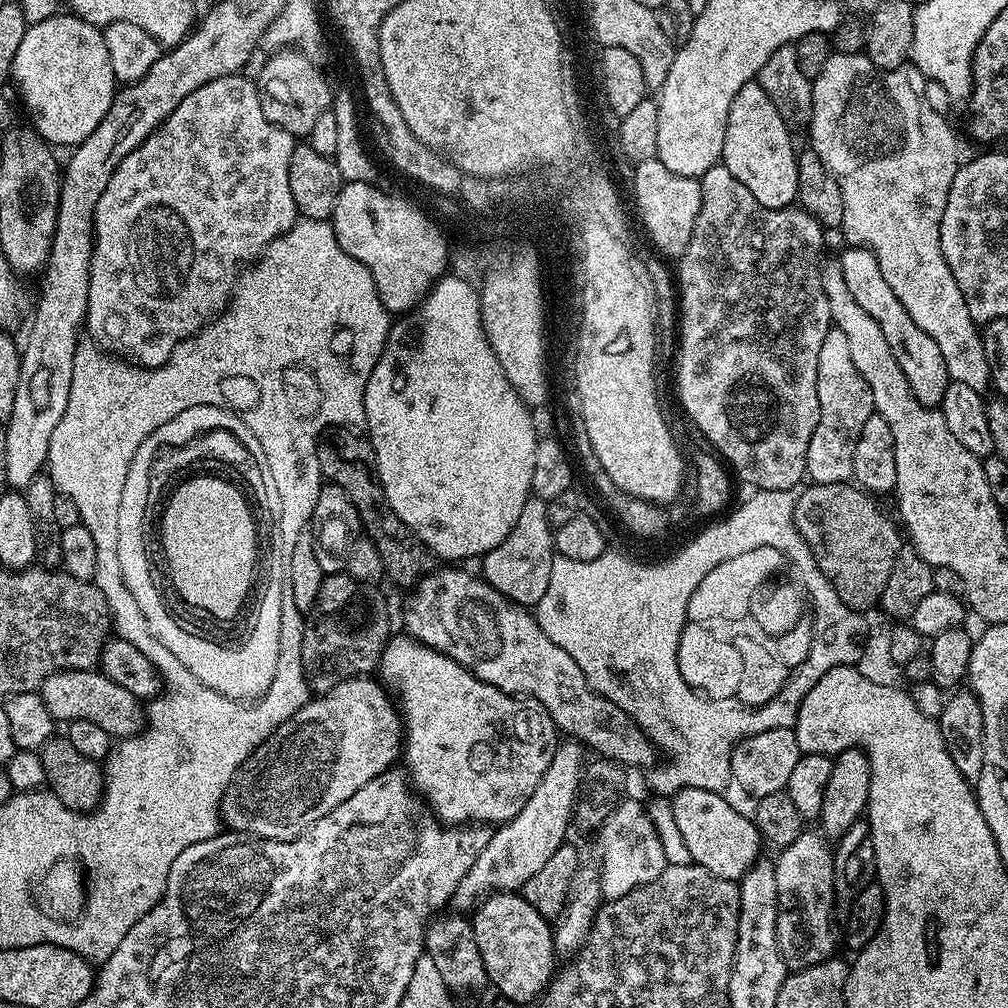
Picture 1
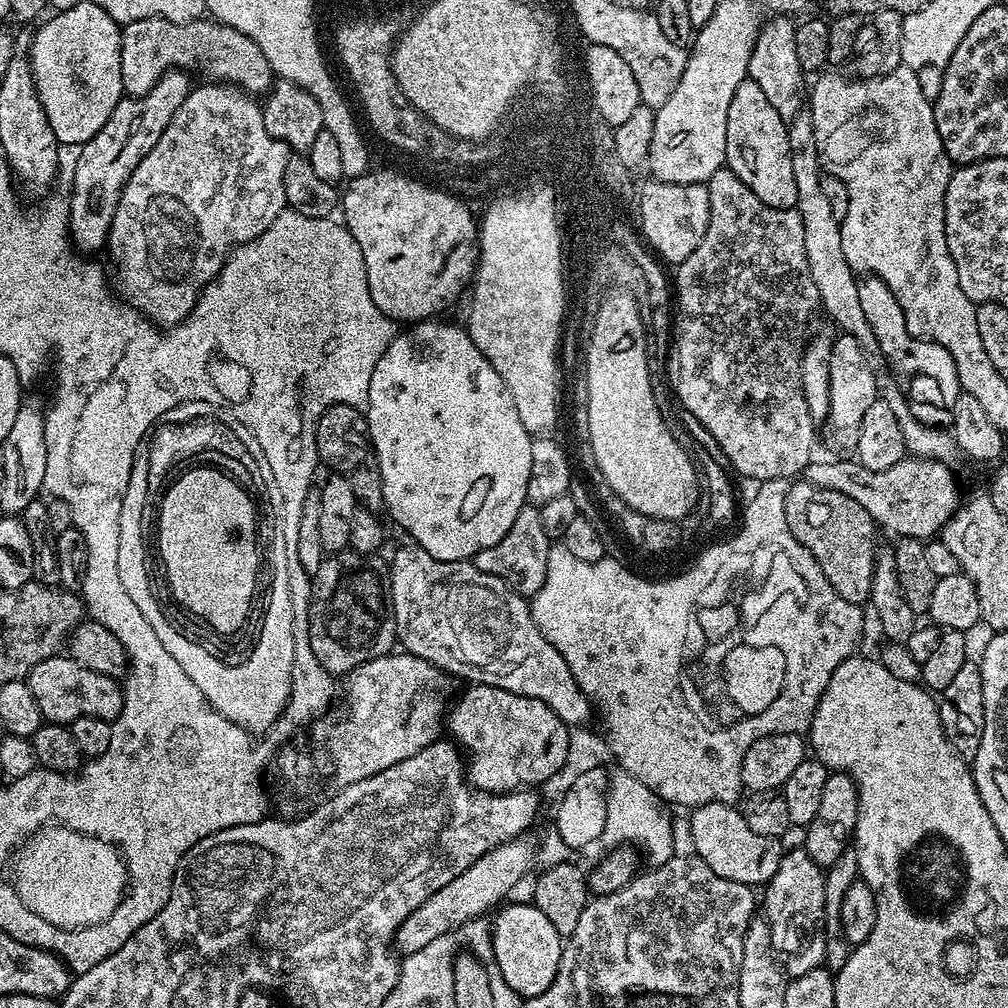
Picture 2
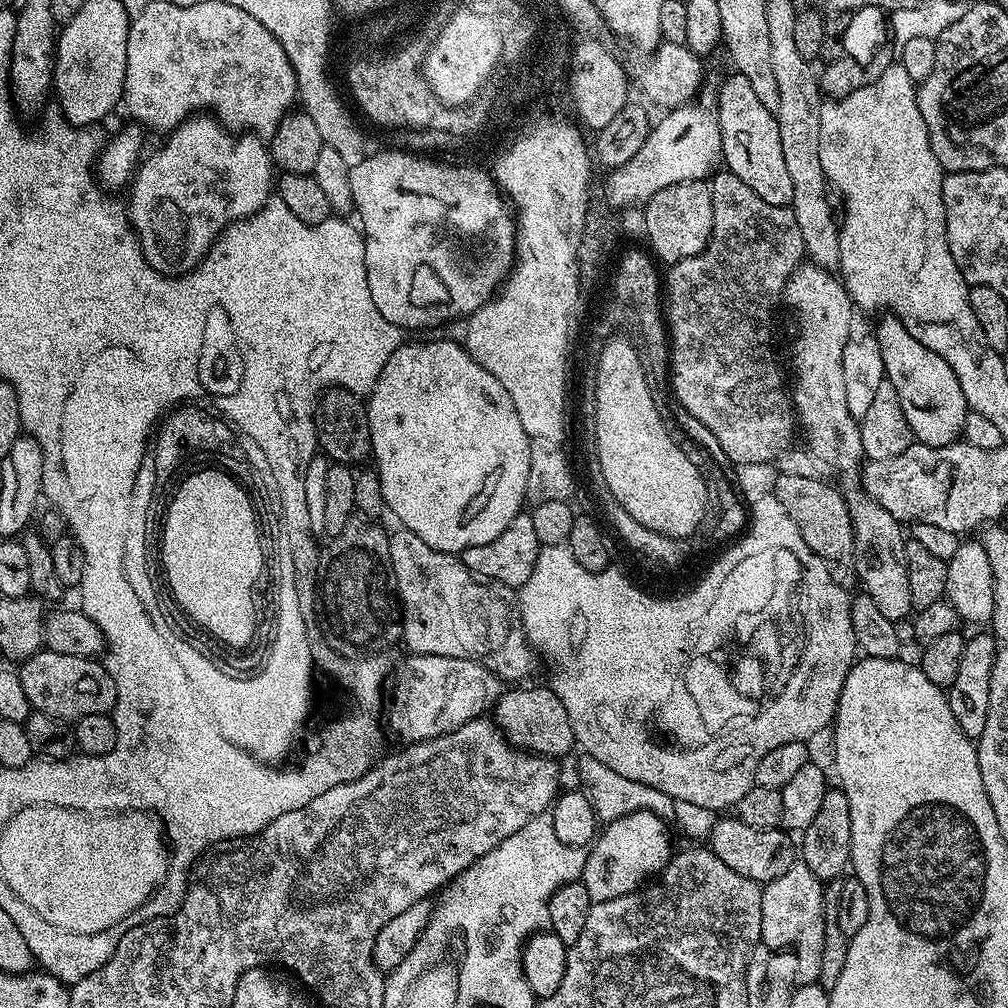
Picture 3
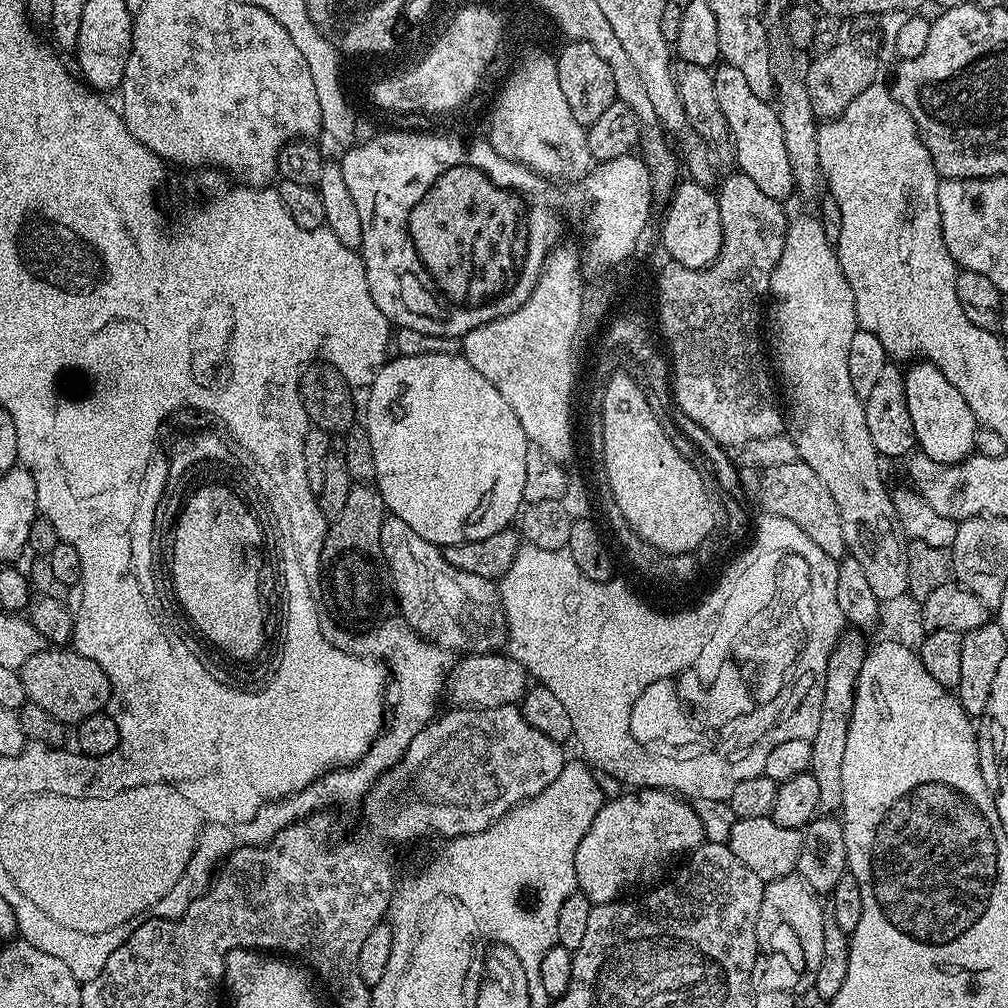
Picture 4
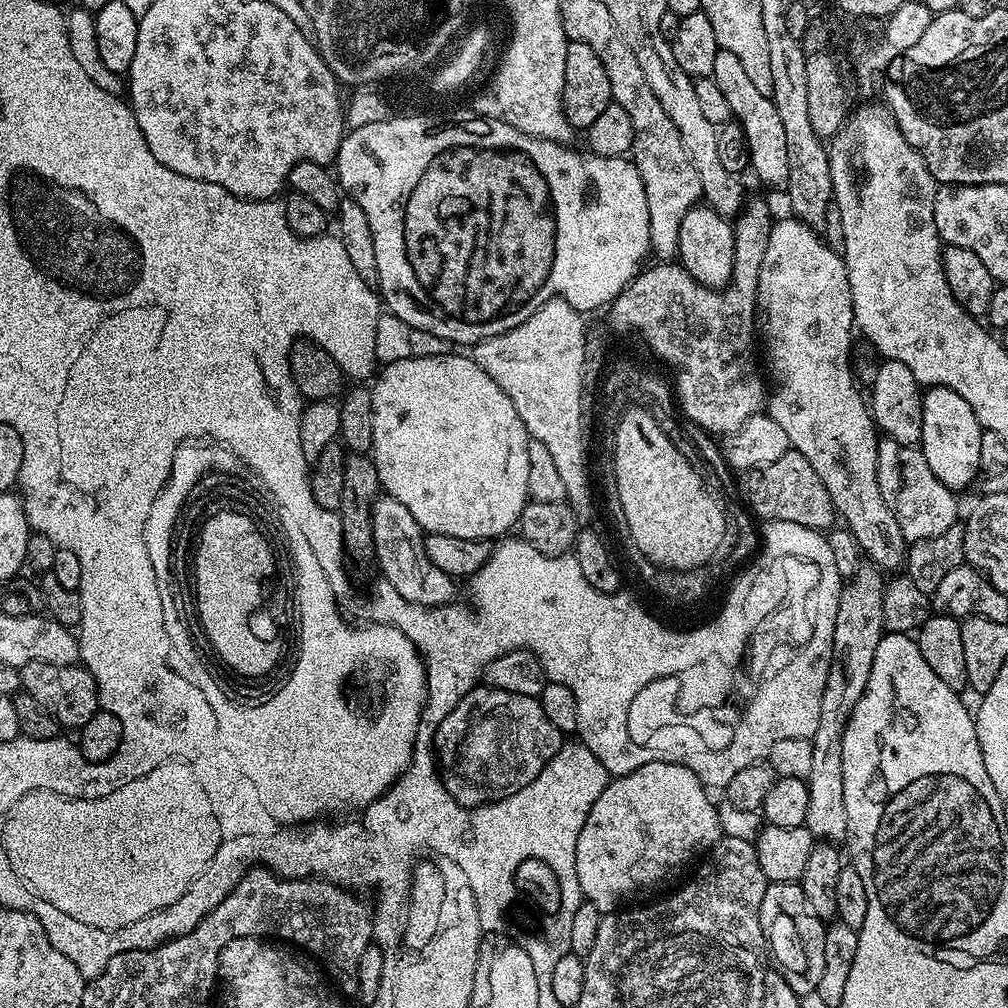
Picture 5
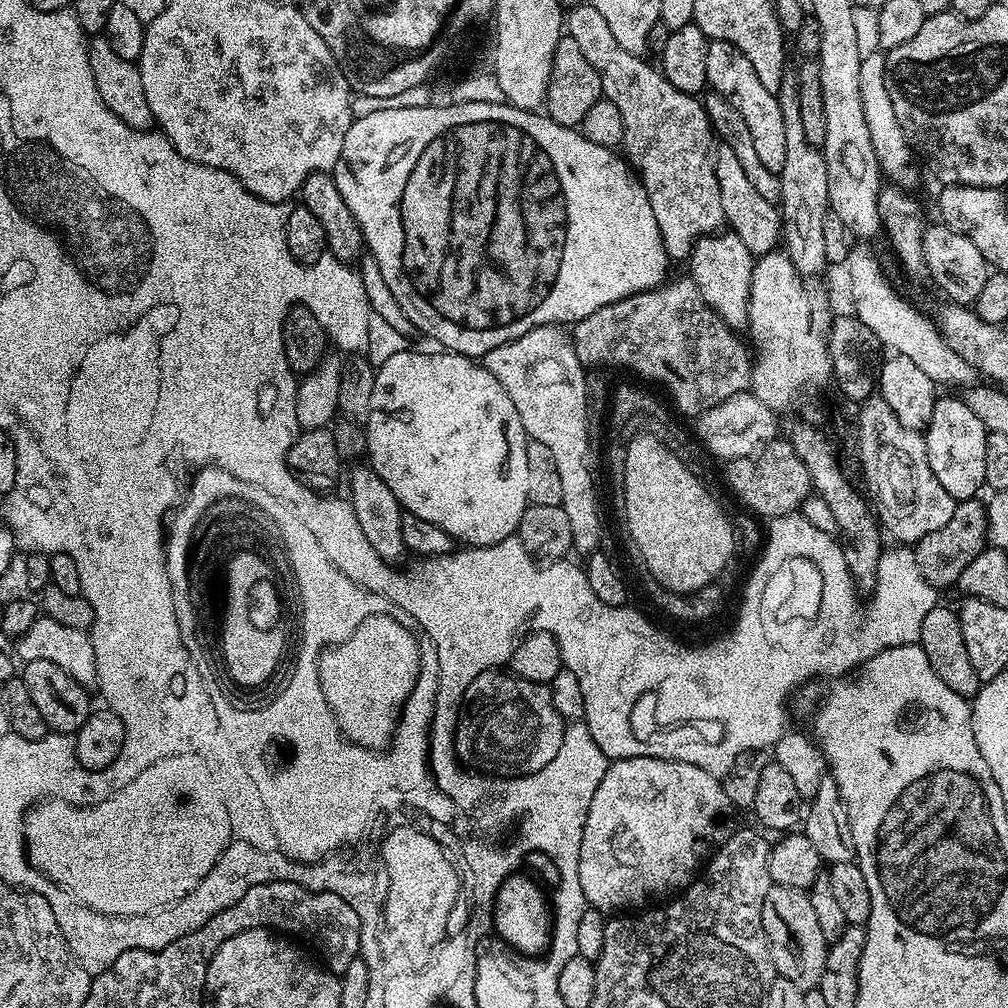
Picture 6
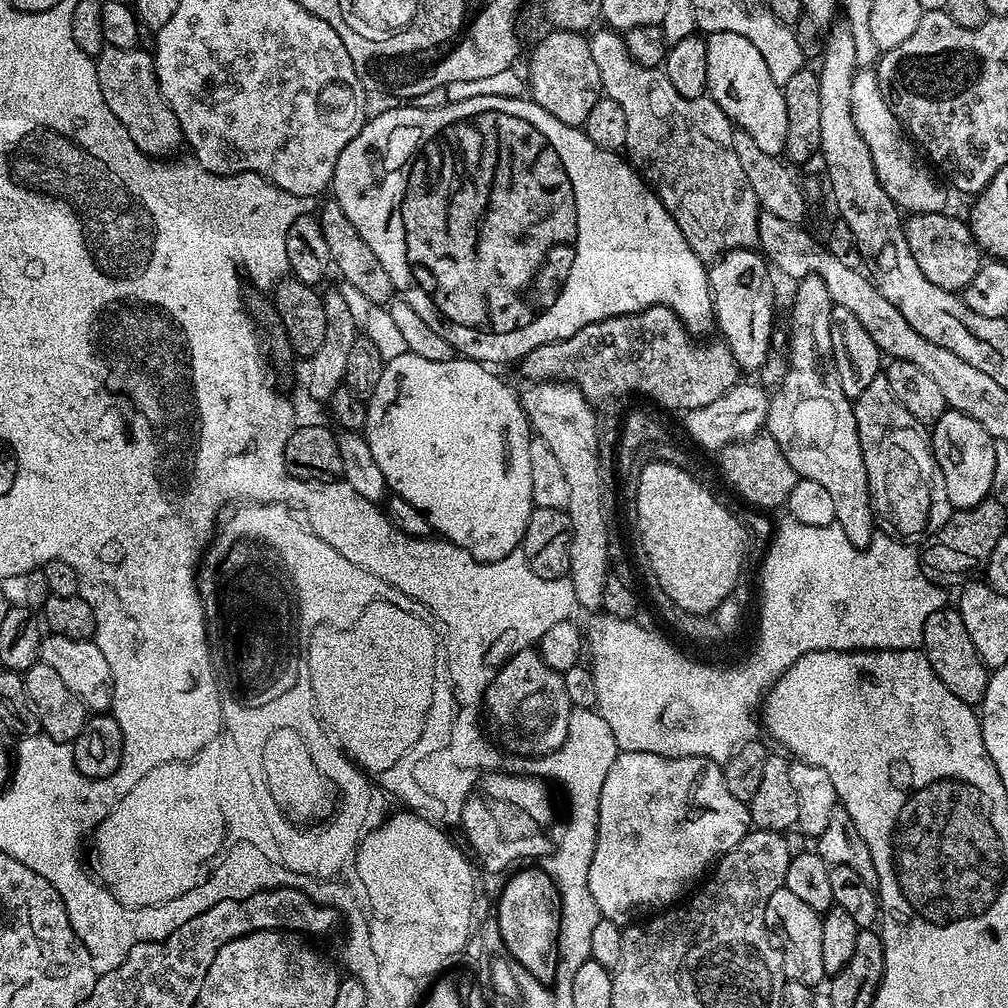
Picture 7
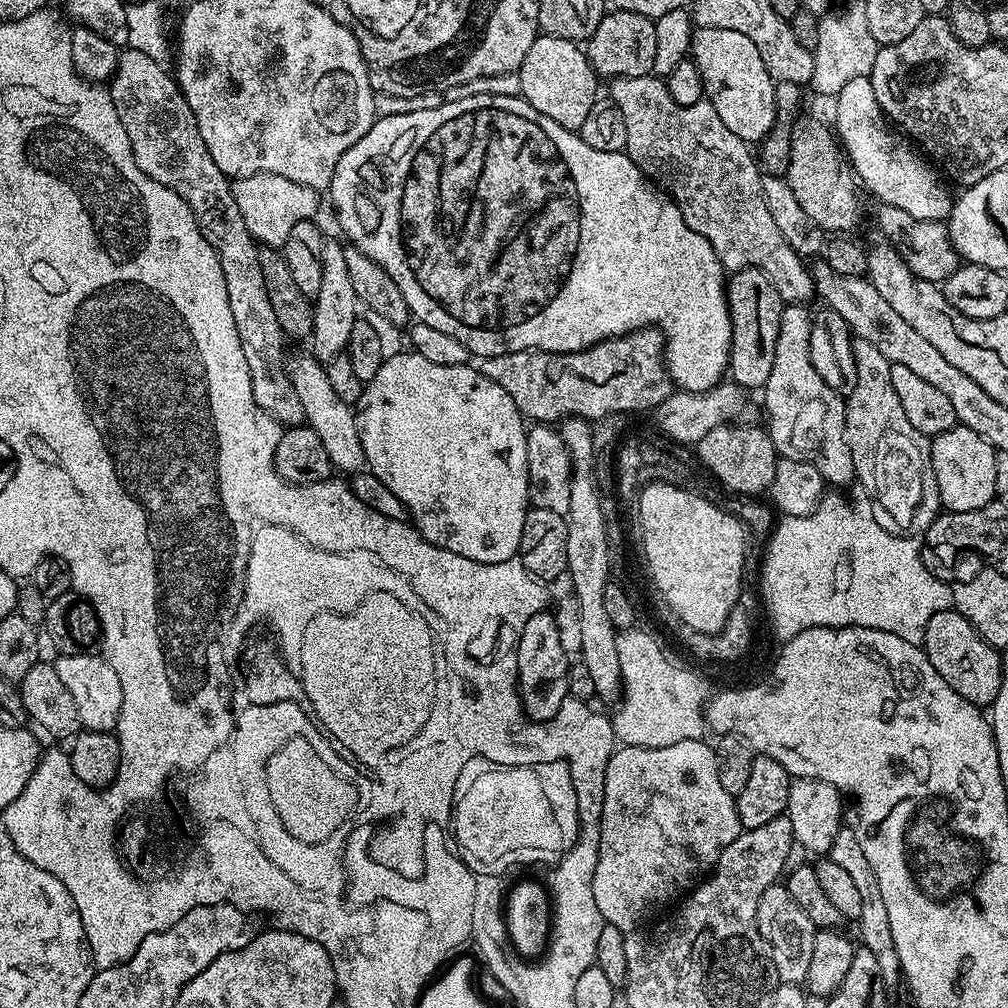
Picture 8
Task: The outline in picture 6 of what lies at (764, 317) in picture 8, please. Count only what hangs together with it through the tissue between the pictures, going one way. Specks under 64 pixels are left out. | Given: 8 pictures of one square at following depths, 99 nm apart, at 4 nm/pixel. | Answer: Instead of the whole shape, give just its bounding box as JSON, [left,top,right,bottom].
[690,230,754,330]

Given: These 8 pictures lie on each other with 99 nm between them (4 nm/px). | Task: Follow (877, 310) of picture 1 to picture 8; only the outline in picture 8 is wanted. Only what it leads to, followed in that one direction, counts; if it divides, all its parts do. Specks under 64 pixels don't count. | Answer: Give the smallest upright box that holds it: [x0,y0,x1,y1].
[931,426,997,512]

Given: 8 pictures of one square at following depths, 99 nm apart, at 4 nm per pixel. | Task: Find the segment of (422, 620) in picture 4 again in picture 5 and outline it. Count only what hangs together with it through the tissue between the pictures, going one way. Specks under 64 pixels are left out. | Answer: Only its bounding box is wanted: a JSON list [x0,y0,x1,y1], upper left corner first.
[372,494,457,608]

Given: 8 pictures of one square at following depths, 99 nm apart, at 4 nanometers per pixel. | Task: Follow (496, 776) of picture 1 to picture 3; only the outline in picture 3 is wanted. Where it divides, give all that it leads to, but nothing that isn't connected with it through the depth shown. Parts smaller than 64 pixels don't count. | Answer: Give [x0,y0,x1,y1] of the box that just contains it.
[494,686,576,758]

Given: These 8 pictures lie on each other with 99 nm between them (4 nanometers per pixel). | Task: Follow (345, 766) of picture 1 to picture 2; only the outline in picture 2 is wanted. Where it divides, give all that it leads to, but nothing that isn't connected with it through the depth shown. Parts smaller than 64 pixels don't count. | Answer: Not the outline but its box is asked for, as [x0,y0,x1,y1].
[275,650,453,804]

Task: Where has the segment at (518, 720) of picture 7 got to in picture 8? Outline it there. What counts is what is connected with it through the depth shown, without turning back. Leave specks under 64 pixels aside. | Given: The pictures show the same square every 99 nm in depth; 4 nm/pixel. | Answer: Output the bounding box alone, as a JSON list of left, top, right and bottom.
[518,610,570,722]

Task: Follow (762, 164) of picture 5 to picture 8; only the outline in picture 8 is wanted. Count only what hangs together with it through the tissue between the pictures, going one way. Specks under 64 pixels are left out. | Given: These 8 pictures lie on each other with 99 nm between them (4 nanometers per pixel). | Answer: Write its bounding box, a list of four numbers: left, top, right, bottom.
[690,27,777,142]

